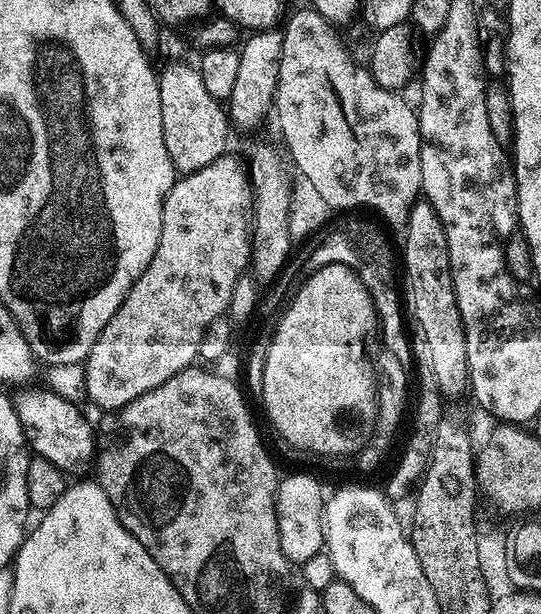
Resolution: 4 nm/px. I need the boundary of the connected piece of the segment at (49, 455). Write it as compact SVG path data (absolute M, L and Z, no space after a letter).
M32 386L21 387L17 391L21 392L15 393L14 403L20 425L23 426L26 433L29 449L35 455L46 458L54 462L54 466L65 470L80 468L87 460L89 463L96 451L96 437L93 425L91 428L87 418L80 413L81 405L54 394L47 386L28 387Z

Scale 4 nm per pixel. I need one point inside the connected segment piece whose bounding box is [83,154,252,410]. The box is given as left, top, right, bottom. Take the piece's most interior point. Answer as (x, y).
(205, 247)

